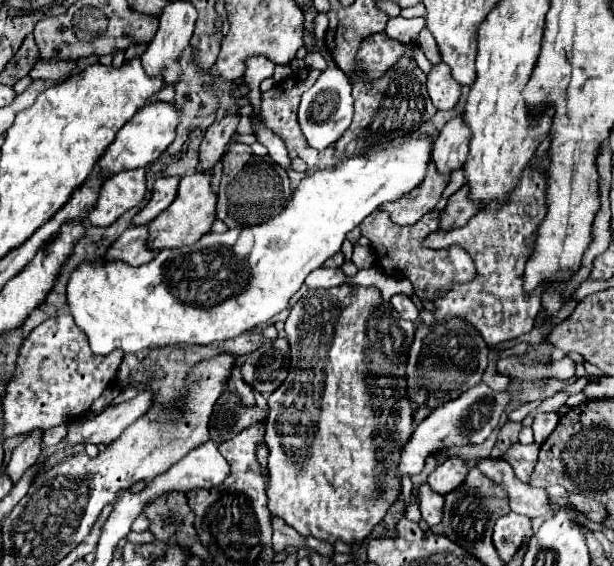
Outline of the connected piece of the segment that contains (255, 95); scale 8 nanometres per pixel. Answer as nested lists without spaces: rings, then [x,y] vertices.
[[[249,57],[245,59],[245,75],[243,75],[243,83],[249,89],[247,97],[249,97],[249,105],[253,107],[253,115],[257,117],[261,113],[261,81],[271,77],[275,69],[275,63],[265,59],[265,57]]]

